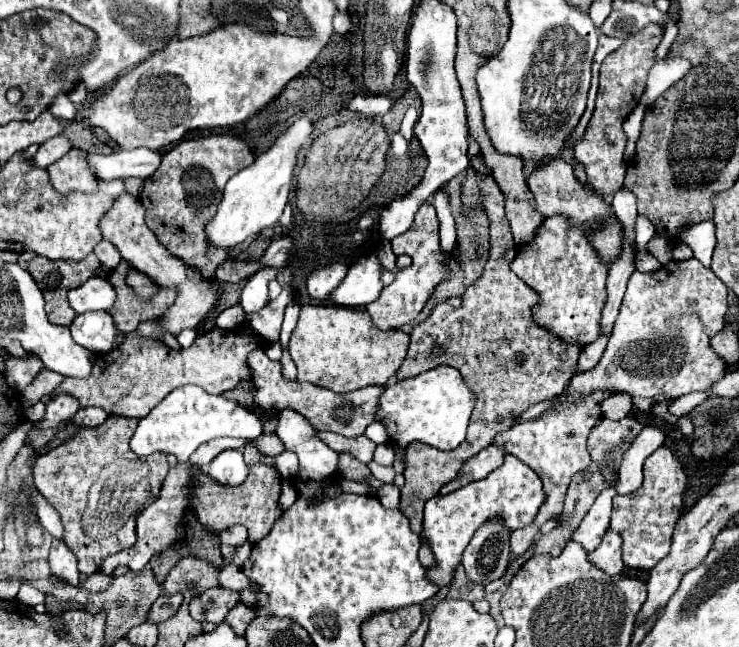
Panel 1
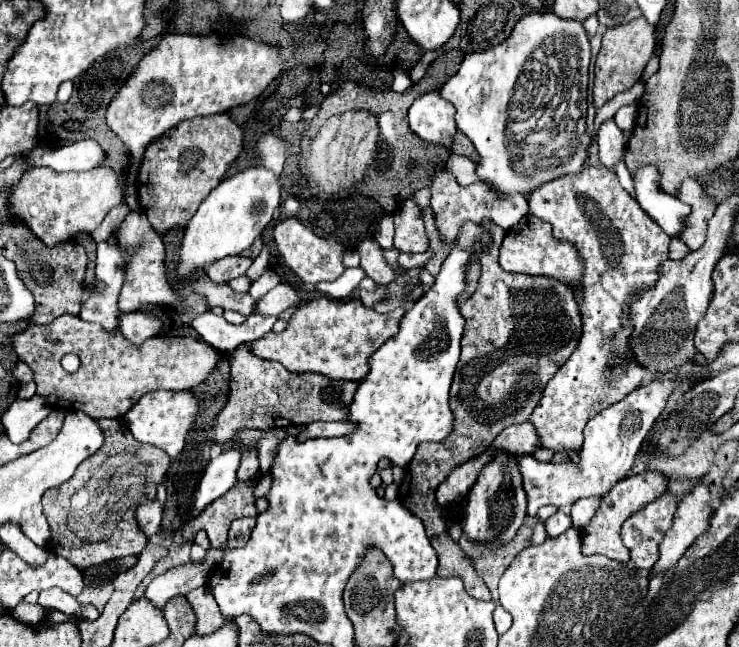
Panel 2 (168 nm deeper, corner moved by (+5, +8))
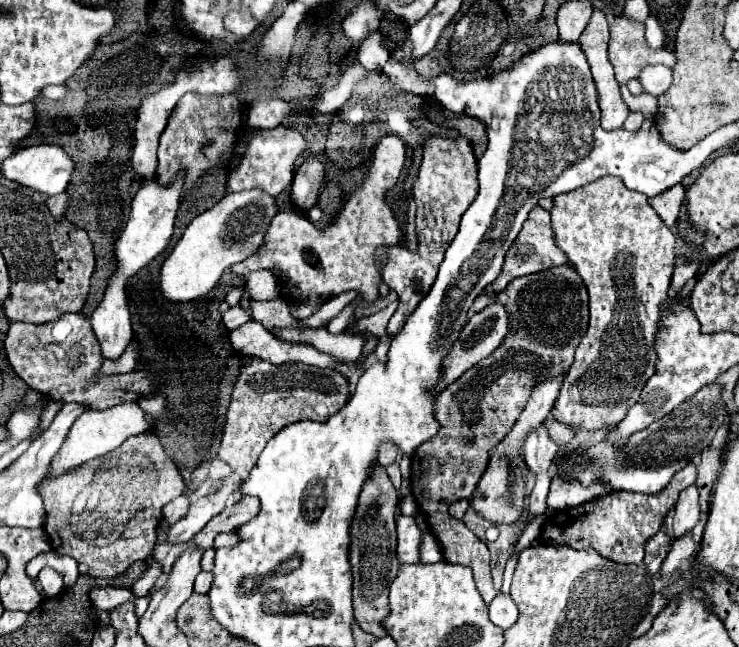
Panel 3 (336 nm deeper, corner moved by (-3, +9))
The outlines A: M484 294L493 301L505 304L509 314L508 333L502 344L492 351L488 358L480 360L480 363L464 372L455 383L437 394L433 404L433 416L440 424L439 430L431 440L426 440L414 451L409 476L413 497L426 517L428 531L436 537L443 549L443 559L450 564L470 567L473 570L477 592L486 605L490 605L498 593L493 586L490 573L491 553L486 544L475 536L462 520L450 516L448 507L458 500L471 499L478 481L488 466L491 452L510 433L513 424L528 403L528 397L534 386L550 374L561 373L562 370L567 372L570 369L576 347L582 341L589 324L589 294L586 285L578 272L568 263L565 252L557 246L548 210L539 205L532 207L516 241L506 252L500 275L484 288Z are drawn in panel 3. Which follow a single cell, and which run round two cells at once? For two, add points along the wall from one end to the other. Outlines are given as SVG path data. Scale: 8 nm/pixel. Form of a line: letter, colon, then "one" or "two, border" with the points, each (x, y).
A: two, border (567, 263), (516, 277), (492, 298)

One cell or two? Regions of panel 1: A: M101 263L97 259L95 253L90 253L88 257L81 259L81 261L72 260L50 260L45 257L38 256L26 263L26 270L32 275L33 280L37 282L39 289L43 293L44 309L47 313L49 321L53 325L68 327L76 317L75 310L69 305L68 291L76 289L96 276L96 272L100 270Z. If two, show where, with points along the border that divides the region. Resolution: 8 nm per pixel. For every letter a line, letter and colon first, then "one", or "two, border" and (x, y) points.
A: one

